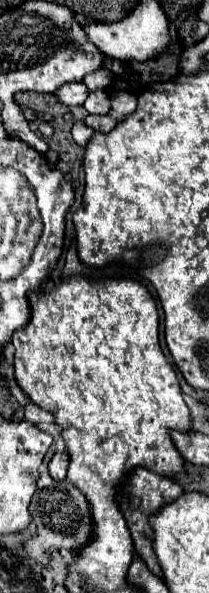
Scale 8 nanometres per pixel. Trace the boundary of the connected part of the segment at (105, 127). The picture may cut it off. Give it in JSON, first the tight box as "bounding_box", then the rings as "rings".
{"bounding_box":[84,115,116,133],"rings":[[[88,115],[84,121],[90,129],[94,129],[96,133],[108,133],[116,127],[116,121],[110,115]]]}

